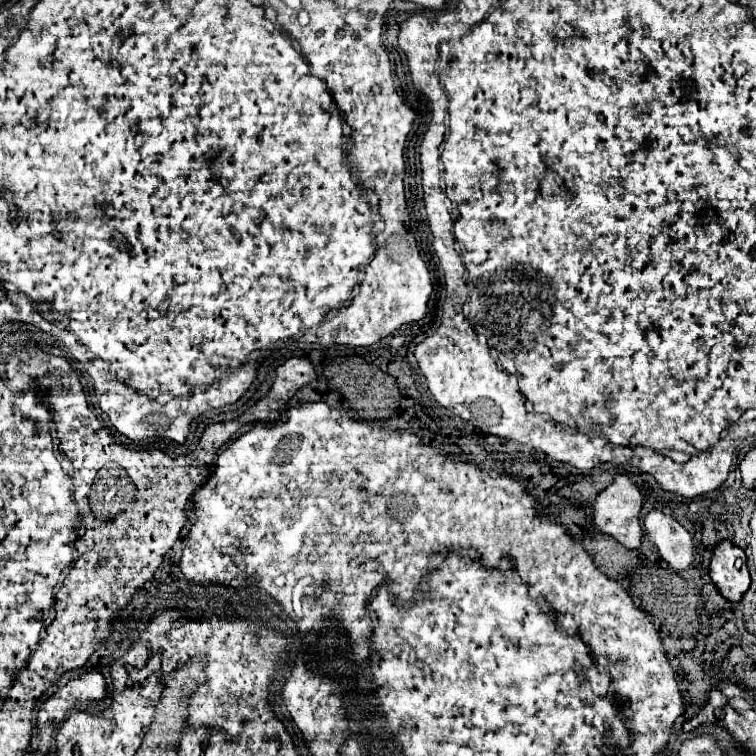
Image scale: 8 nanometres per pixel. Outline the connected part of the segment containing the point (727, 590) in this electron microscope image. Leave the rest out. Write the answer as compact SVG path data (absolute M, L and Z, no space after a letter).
M721 541L711 559L709 575L717 591L731 603L739 603L751 585L745 551L731 541Z

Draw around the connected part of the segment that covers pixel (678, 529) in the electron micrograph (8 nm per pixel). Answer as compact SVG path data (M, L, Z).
M655 509L643 519L647 537L657 547L659 555L677 571L685 571L693 563L695 545L685 527L681 527L671 515Z

